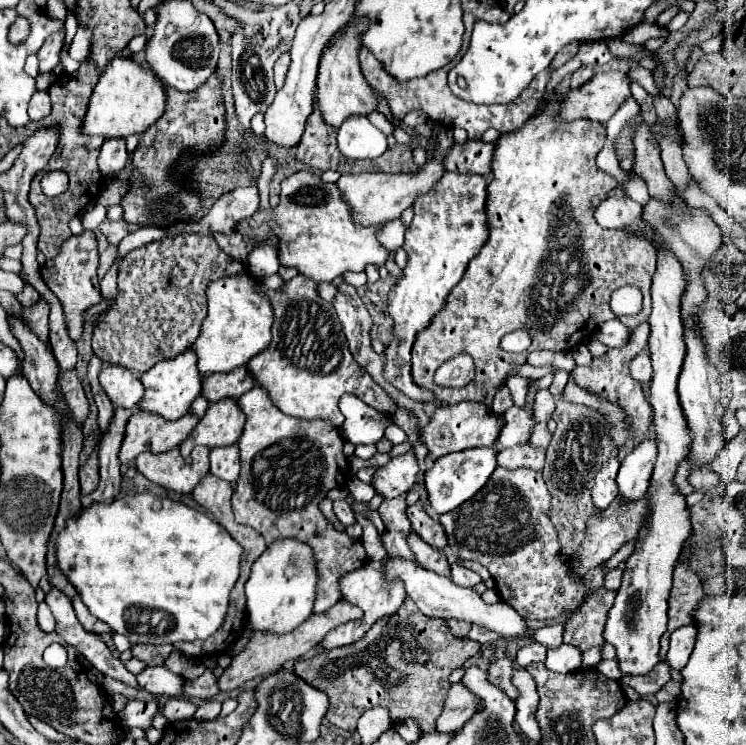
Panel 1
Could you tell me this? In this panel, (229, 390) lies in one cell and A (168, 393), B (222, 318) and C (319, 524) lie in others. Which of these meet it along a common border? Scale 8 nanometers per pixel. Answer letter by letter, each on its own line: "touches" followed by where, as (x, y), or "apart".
A: touches (201, 385)
B: touches (223, 372)
C: touches (245, 392)

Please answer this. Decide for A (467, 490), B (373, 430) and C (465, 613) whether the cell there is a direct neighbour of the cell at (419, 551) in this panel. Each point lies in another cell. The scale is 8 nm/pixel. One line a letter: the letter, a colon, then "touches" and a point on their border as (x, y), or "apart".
A: apart
B: apart
C: touches (431, 570)

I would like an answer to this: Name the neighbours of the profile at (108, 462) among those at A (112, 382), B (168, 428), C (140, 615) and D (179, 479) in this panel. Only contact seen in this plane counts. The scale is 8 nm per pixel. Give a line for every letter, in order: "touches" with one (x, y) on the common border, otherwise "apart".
A: touches (124, 407)
B: touches (122, 439)
C: touches (101, 501)
D: apart

